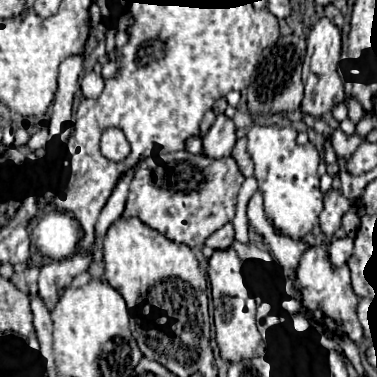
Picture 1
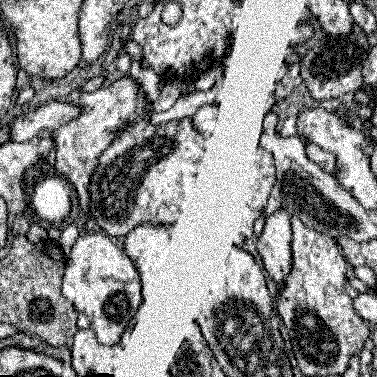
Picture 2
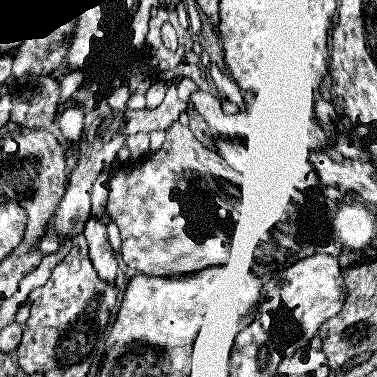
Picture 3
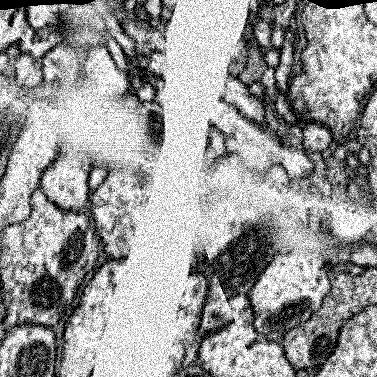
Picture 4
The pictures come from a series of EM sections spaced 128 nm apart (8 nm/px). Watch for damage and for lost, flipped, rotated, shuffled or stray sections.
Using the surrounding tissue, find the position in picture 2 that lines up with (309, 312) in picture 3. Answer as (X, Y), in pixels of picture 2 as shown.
(91, 284)

